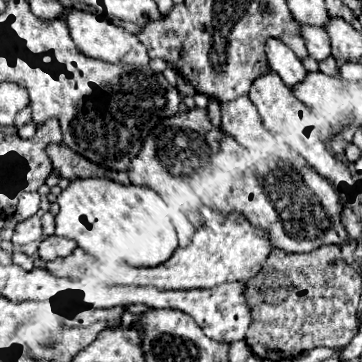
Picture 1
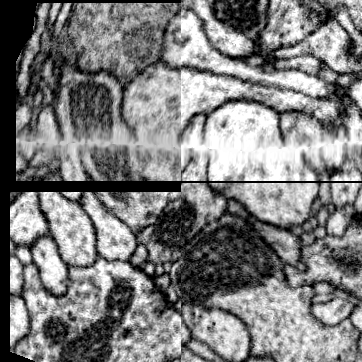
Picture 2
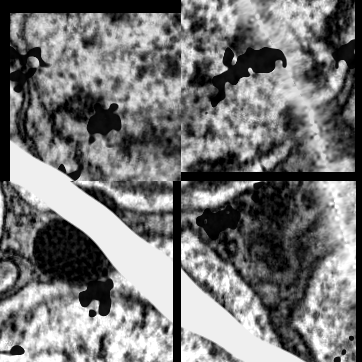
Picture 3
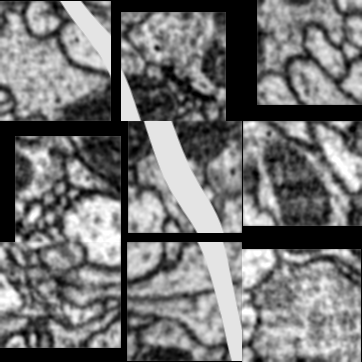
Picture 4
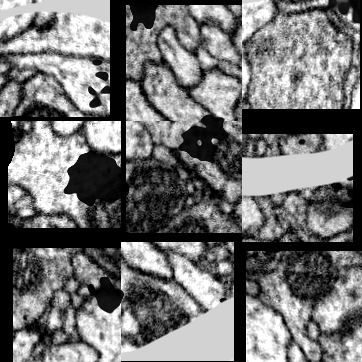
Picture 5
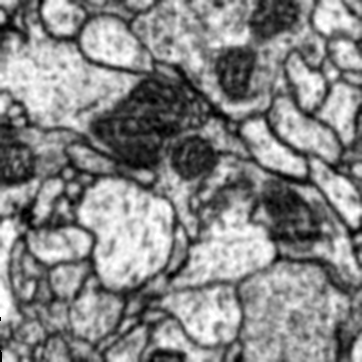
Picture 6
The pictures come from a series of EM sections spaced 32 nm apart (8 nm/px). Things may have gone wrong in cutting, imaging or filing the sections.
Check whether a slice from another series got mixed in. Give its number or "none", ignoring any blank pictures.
3

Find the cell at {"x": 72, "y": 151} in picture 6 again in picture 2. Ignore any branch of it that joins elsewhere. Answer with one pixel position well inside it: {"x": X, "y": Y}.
{"x": 285, "y": 244}

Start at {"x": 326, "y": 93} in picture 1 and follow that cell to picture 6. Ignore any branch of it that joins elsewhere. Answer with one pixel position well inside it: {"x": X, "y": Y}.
{"x": 342, "y": 101}

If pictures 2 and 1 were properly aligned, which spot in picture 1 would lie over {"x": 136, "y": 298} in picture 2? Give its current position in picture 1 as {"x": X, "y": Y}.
{"x": 204, "y": 67}

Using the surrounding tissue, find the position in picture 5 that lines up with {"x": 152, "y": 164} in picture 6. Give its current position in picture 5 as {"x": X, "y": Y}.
{"x": 261, "y": 279}

